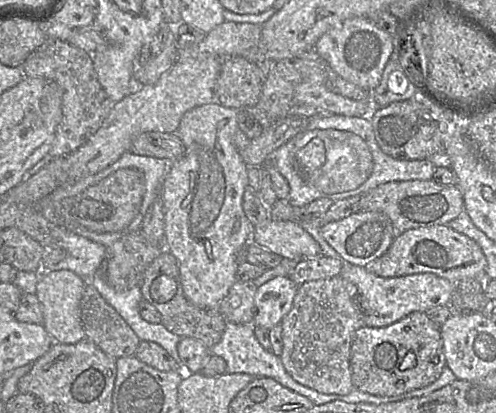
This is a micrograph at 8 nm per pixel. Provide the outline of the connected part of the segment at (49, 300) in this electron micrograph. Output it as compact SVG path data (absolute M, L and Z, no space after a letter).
M69 270L40 273L35 295L43 313L42 325L54 342L76 344L86 338L80 320L80 302L84 287L84 281Z

